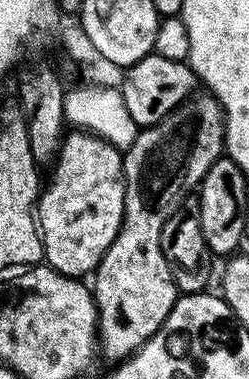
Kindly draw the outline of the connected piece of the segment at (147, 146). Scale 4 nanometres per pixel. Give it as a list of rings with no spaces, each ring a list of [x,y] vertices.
[[[194,93],[189,96],[185,102],[172,111],[167,117],[163,117],[158,121],[154,127],[146,127],[138,130],[137,136],[133,144],[127,148],[123,155],[123,162],[125,165],[125,212],[123,213],[123,221],[119,233],[115,237],[115,241],[111,245],[111,249],[107,249],[107,253],[101,258],[101,263],[97,267],[95,274],[92,276],[91,290],[93,293],[93,300],[97,302],[97,334],[99,336],[99,347],[109,359],[117,359],[116,361],[124,361],[138,351],[144,343],[155,334],[163,325],[163,321],[167,321],[167,317],[171,313],[171,309],[177,304],[179,292],[175,281],[171,277],[171,269],[167,265],[167,257],[163,257],[163,245],[161,238],[163,237],[163,225],[167,225],[167,217],[171,217],[171,213],[175,213],[175,209],[179,209],[183,205],[183,201],[190,198],[200,188],[202,179],[205,174],[209,172],[213,163],[222,158],[225,150],[225,114],[219,105],[219,101],[214,95],[208,93]]]

